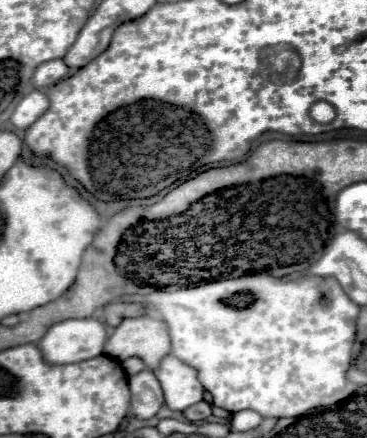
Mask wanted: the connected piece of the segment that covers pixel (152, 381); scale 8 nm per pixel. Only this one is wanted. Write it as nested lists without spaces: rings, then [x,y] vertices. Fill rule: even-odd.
[[[143,370],[139,374],[129,376],[129,384],[133,398],[133,414],[137,418],[153,418],[165,404],[161,384],[153,370]]]

